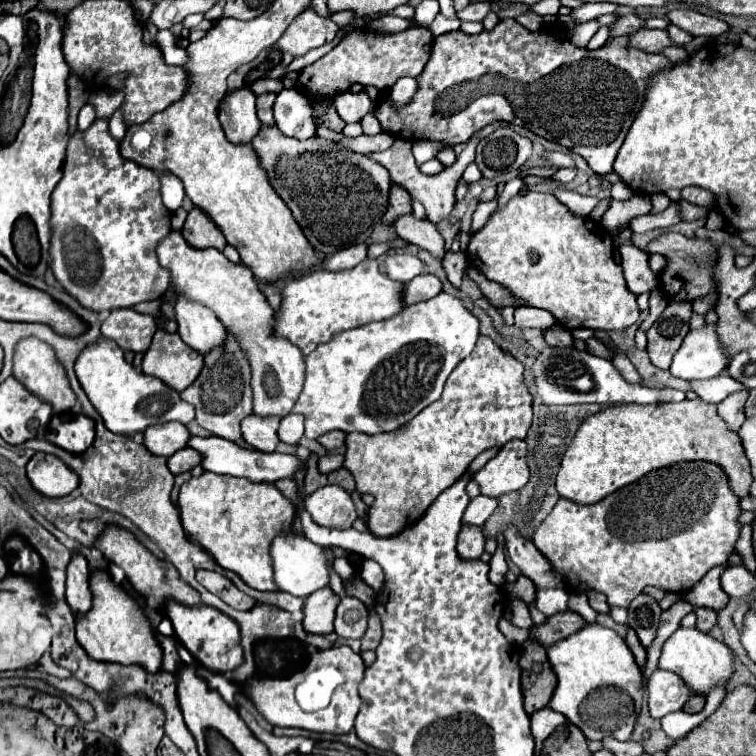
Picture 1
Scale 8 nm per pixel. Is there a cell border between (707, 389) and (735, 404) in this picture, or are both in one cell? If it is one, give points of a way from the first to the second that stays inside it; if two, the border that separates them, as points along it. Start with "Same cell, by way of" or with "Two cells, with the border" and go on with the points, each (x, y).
Two cells, with the border (717, 405), (719, 404), (719, 402), (722, 402), (725, 398), (727, 398), (727, 396), (730, 396), (731, 394), (734, 394), (735, 392), (744, 389)

